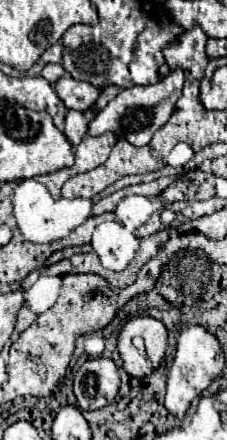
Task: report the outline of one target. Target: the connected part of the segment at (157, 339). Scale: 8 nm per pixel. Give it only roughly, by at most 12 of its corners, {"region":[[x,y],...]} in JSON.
{"region":[[152,316],[124,324],[122,368],[152,374],[168,348],[166,326]]}

